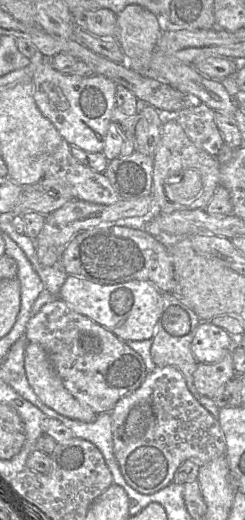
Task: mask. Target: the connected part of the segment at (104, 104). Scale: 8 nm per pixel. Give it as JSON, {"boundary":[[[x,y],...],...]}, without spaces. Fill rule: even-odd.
{"boundary":[[[45,57],[32,84],[37,107],[65,141],[87,152],[102,153],[113,112],[117,108],[117,85],[112,80],[99,74],[87,78],[62,74],[53,68],[51,58]]]}

